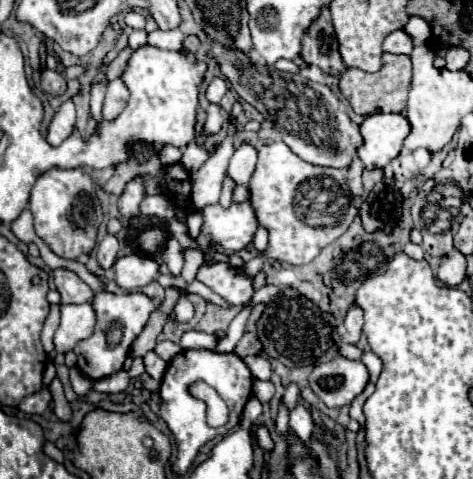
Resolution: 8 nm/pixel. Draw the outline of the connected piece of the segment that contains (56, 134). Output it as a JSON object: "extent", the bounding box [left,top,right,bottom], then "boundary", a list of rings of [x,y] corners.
{"extent":[46,100,76,146],"boundary":[[[66,100],[58,112],[54,114],[54,118],[48,124],[48,132],[46,132],[46,140],[52,146],[58,146],[62,140],[66,140],[72,130],[74,130],[74,122],[76,122],[76,110],[74,110],[74,102]]]}

